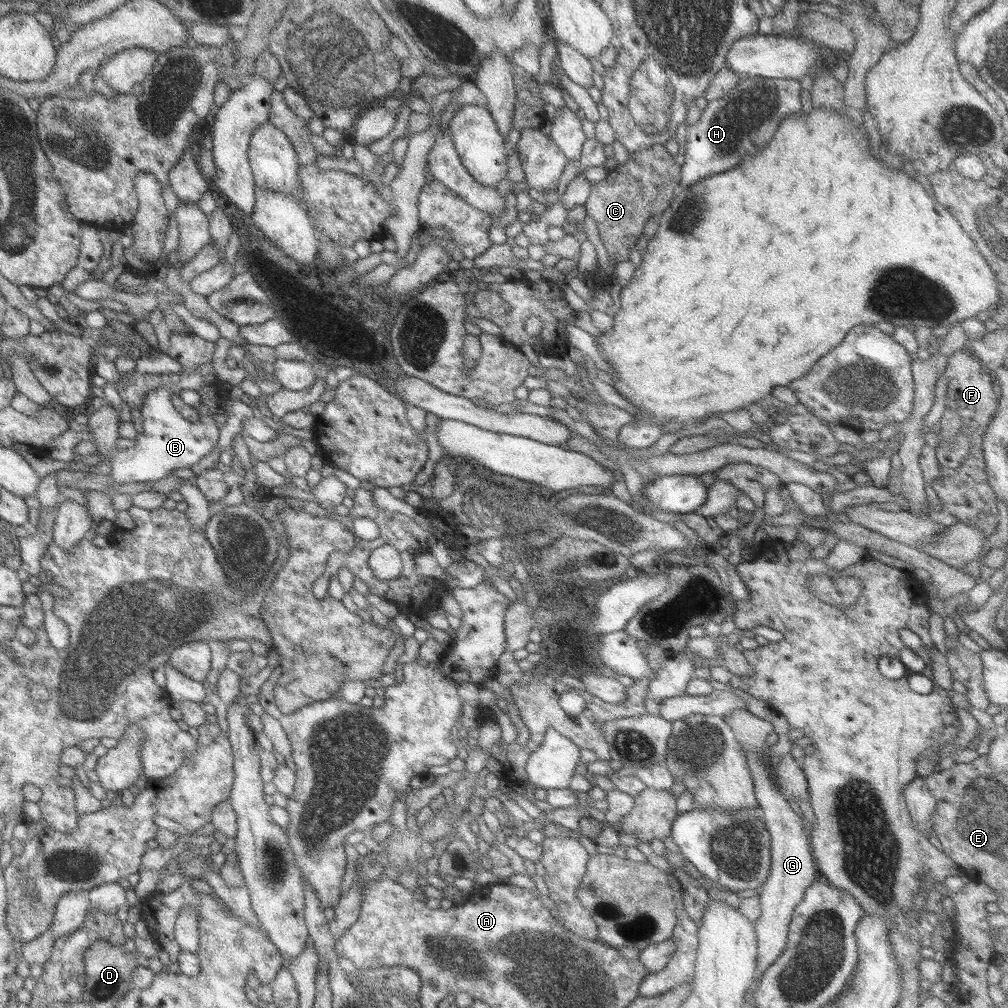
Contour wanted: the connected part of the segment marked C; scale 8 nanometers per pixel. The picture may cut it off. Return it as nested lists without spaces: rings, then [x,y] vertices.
[[[654,143],[650,147],[630,153],[628,161],[609,170],[604,181],[591,184],[590,196],[583,204],[586,214],[596,222],[600,240],[606,248],[610,261],[604,270],[600,268],[594,277],[587,279],[588,288],[596,286],[598,292],[615,280],[613,269],[619,262],[629,260],[630,250],[643,233],[644,225],[652,216],[660,215],[675,197],[680,187],[681,166],[674,161],[665,145]]]

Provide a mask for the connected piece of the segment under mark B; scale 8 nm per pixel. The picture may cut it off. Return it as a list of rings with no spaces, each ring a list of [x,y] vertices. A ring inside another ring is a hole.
[[[156,388],[149,392],[139,410],[142,413],[142,431],[134,440],[135,445],[125,450],[116,450],[111,456],[112,465],[107,475],[116,484],[153,483],[172,474],[172,470],[190,468],[212,452],[219,441],[220,429],[212,416],[202,409],[201,420],[197,424],[185,420],[173,408],[172,394],[166,388]]]

